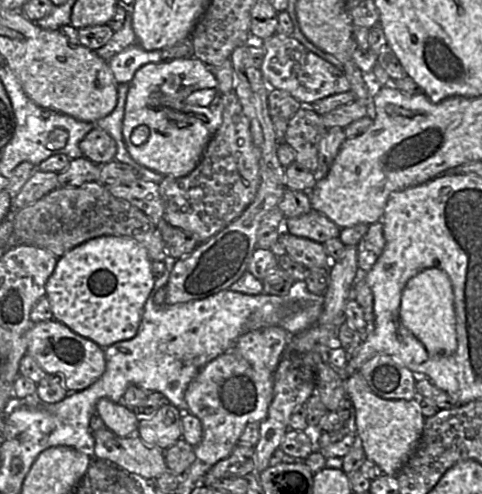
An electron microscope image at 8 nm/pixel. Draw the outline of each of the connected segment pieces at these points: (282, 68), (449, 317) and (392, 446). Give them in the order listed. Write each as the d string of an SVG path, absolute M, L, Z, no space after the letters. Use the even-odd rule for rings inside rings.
M275 33L260 44L265 50L261 72L267 85L288 92L303 106L311 106L317 100L351 90L343 71L307 50L293 36Z
M438 268L425 269L411 278L401 299L403 325L423 344L431 356L447 356L457 349L454 294L448 275ZM441 352L440 355L434 355Z
M355 372L346 380L346 393L356 413L356 435L366 459L376 463L383 474L396 476L415 452L421 439L425 417L419 398L414 400L388 400L377 396L361 373Z

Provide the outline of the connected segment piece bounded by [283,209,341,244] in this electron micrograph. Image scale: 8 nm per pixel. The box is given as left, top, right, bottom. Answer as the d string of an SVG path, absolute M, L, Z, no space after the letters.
M311 209L307 214L286 218L284 231L323 244L332 238L338 238L341 230L326 216Z

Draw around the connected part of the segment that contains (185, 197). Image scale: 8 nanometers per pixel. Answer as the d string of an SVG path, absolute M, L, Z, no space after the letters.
M235 91L222 94L223 122L195 168L185 177L165 176L159 183L165 220L172 226L196 234L201 243L215 236L254 201L259 184L260 150L255 146L250 121Z

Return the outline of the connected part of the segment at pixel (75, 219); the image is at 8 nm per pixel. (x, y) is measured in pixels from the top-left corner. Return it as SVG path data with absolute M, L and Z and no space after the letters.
M86 182L78 187L59 187L50 193L48 193L46 196L35 202L34 204L31 204L23 209L20 209L18 211L15 211L14 218L13 218L13 235L14 235L14 241L19 244L26 244L26 245L34 245L43 249L46 249L56 255L58 258L62 257L64 254L66 254L71 249L75 248L76 246L91 240L93 238L97 238L100 236L105 235L114 235L114 236L123 236L123 237L131 237L138 241L140 244L142 244L148 251L149 257L152 261L164 261L166 258L171 257L167 254L164 241L162 239L160 230L156 227L154 222L139 208L132 205L128 201L124 199L119 199L113 196L106 186L100 184L99 182Z

